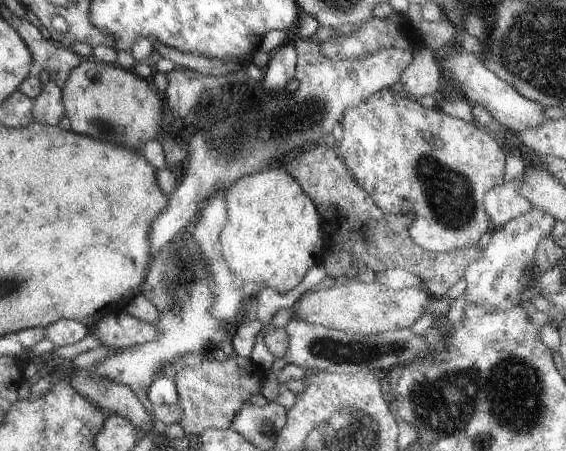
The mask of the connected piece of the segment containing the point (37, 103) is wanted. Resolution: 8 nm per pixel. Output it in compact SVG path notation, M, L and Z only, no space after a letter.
M51 76L44 78L41 92L32 99L31 116L34 122L44 125L56 126L58 121L65 115L61 102L61 89L54 85Z

